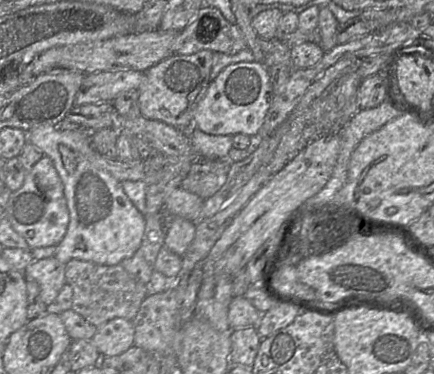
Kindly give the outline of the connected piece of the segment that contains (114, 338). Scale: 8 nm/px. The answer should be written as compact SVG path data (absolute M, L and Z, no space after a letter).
M114 318L96 328L90 341L104 356L119 355L134 345L134 326L131 320Z

